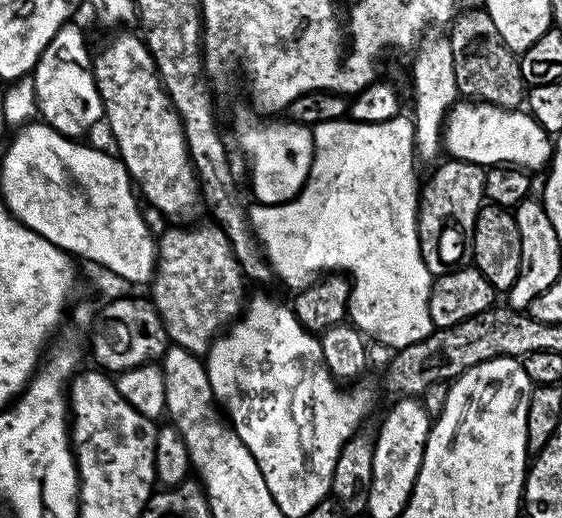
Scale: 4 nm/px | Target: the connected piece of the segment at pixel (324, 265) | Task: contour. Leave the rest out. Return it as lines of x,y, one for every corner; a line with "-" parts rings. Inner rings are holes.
399,114
388,122
376,122
375,124
358,124
349,118
337,120
324,120
313,125
314,134
314,162
310,167
310,179
307,180
301,192
293,200
287,200
285,204
272,204
259,207
253,213
253,225
260,233
261,242
265,248
265,257
273,267
278,276
282,275
286,280
311,279
310,272
318,274
348,274
352,281
352,295
349,297
348,316
355,328
367,337
379,340
387,344
390,350
399,350
412,343
420,343
428,339
430,333
435,330
434,323
430,317
430,286
432,277
428,266
422,257
422,237
418,214
420,211
420,183
418,184
418,168
416,153
414,151
414,121
409,115

